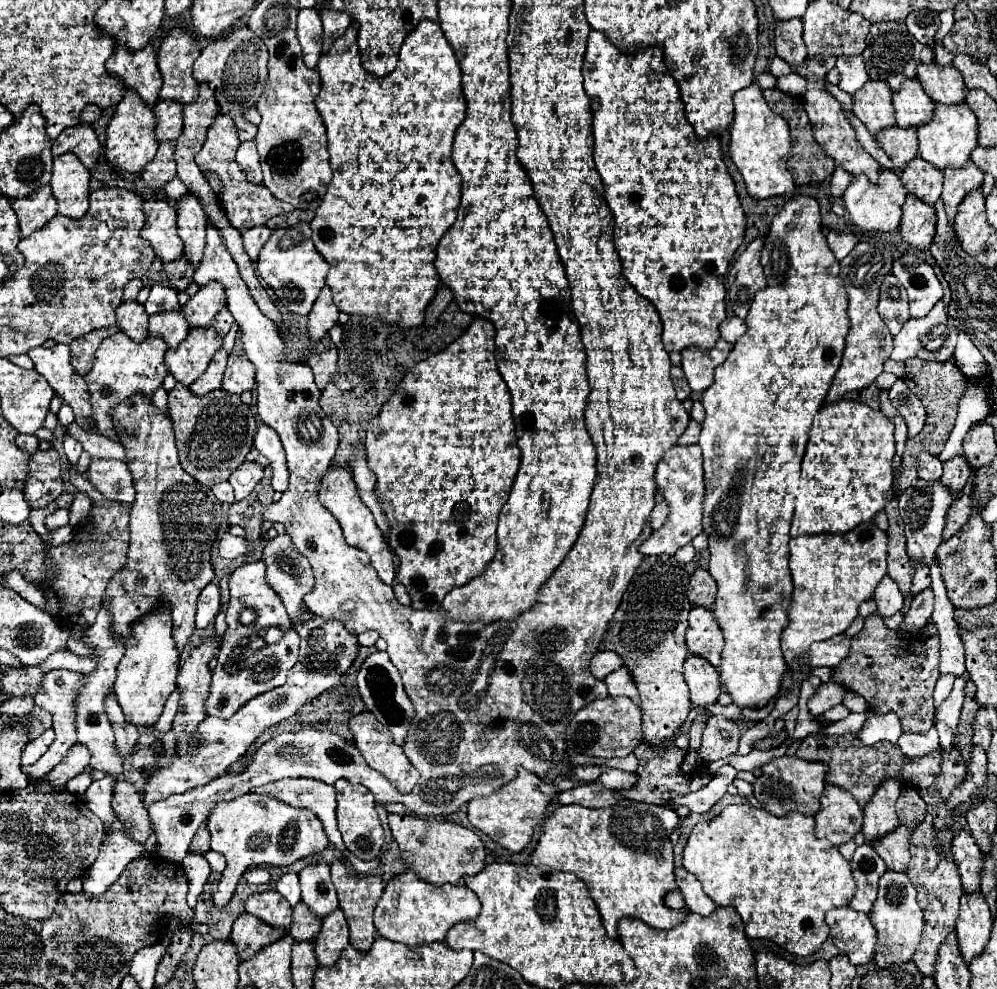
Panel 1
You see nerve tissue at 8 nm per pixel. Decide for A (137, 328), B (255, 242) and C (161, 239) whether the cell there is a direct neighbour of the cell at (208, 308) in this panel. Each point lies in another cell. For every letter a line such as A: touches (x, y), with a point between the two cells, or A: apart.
A: apart
B: apart
C: apart

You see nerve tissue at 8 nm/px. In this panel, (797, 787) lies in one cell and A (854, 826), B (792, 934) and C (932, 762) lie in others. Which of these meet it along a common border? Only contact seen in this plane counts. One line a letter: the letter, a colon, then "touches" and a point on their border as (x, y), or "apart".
A: touches (819, 800)
B: touches (787, 813)
C: touches (816, 760)

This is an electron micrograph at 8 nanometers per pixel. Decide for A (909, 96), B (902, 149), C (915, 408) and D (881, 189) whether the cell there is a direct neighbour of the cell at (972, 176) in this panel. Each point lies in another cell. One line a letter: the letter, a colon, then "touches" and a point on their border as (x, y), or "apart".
A: apart
B: apart
C: apart
D: apart

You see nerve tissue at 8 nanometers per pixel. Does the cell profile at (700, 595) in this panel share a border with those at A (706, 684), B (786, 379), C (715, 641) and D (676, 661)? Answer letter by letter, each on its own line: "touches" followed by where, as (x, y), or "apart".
A: apart
B: touches (716, 585)
C: touches (703, 606)
D: touches (687, 593)

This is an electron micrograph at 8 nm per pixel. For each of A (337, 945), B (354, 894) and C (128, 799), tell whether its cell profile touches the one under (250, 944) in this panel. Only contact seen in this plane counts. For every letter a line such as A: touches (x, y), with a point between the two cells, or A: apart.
A: apart
B: apart
C: apart

